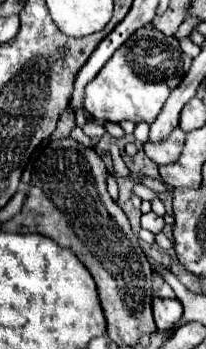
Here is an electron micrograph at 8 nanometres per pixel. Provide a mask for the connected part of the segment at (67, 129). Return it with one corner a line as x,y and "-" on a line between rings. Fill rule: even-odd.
68,107
61,114
57,123
56,131
53,133
50,139
55,140
69,137
75,126
75,113
70,107

